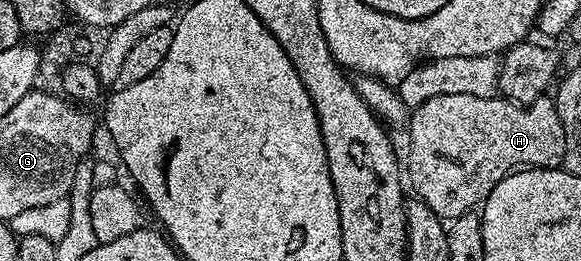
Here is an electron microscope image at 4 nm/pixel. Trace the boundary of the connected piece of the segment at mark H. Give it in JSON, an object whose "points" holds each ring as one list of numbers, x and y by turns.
{"points":[[471,95,434,96,410,111,410,126,407,158,405,154,405,174,410,189,412,186,414,197,444,220,460,218,462,214,482,207,489,192,493,192,505,176,524,168,559,168,565,156,565,128,561,128,554,101,547,96,539,98,532,106,520,106,518,102,508,102,502,96,485,99]]}

